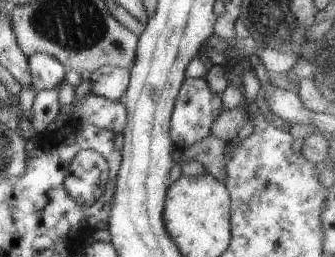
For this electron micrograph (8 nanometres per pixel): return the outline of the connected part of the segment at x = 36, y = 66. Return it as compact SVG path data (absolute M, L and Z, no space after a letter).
M45 53L32 54L28 57L28 65L32 88L37 93L61 85L69 71L62 62Z

